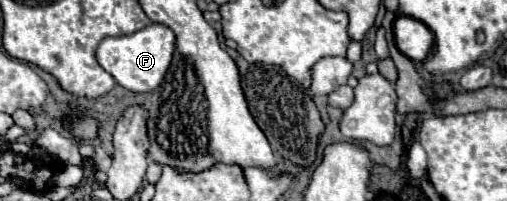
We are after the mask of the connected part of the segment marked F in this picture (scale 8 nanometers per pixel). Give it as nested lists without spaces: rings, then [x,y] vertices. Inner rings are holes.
[[[152,23],[132,35],[106,37],[98,45],[96,59],[118,81],[118,85],[122,85],[134,93],[148,93],[148,91],[154,91],[162,83],[162,79],[170,67],[174,47],[176,47],[174,31],[168,29],[166,25]]]

